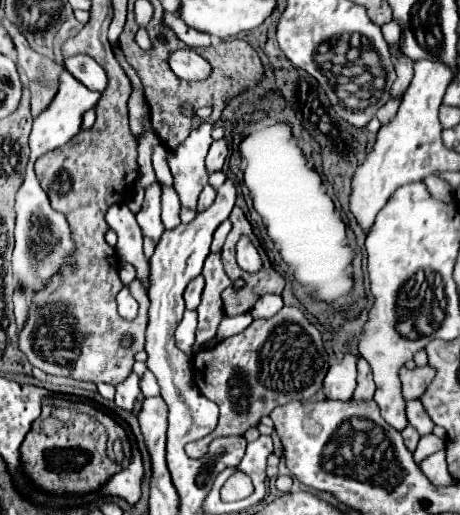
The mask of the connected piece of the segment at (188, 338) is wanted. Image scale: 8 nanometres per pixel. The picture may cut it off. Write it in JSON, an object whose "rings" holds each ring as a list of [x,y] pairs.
{"rings":[[[184,312],[182,322],[176,328],[176,346],[190,356],[192,354],[192,346],[195,341],[196,322],[198,322],[198,314],[196,312]]]}

